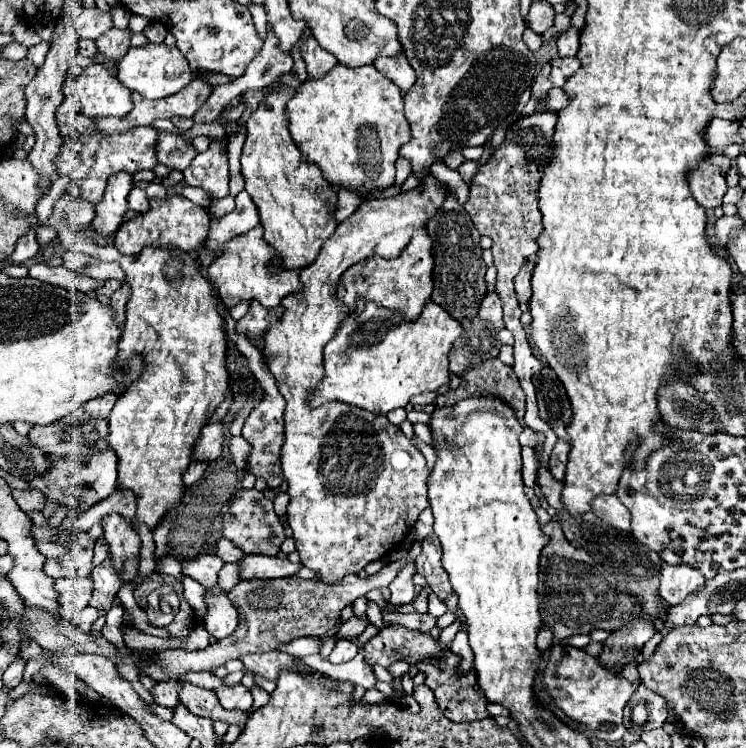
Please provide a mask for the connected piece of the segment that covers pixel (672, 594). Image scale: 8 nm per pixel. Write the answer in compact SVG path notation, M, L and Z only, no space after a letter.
M663 563L659 595L669 605L679 605L687 595L691 595L699 587L703 587L703 583L705 583L705 579L697 569L691 569L687 565L671 567L671 565Z

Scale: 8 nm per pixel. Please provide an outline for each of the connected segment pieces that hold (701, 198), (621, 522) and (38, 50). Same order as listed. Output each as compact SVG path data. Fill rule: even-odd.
M703 159L699 163L699 167L693 169L687 175L687 183L691 187L691 193L693 193L695 201L701 207L721 205L721 197L727 191L727 183L725 183L725 177L723 177L721 169L711 165L707 159Z
M615 495L595 497L593 513L613 529L619 529L625 533L631 531L631 515L627 513L627 507Z
M41 41L39 45L35 45L35 47L31 47L31 49L27 51L27 59L29 59L29 61L33 61L33 65L35 65L35 67L41 67L41 65L43 65L43 61L45 61L47 51L49 51L49 43Z

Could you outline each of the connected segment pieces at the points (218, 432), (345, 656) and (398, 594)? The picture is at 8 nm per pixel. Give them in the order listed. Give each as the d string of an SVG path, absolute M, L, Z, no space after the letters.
M221 423L203 427L199 441L193 445L193 461L203 461L203 463L215 461L223 451L223 437L225 429Z
M337 641L331 655L329 655L329 661L331 663L345 663L345 661L351 661L355 655L357 655L359 647L351 641Z
M415 562L405 565L401 571L399 571L399 577L394 579L389 584L389 590L391 592L390 604L392 606L401 606L410 604L415 599L415 591L413 591L412 577L415 574Z

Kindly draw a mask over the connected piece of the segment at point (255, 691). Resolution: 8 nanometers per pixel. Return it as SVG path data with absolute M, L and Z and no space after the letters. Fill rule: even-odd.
M256 684L253 686L251 692L254 697L251 711L255 711L255 709L259 709L263 705L265 705L270 699L270 695Z

